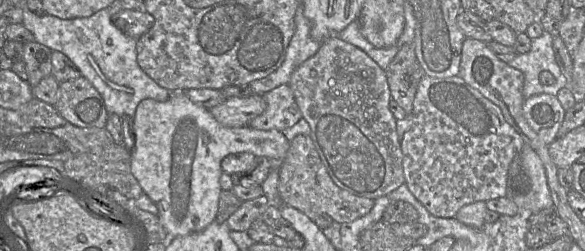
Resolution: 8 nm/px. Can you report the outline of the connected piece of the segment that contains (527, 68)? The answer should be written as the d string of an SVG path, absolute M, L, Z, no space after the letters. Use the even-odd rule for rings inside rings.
M544 31L540 37L532 40L531 49L528 53L518 54L507 63L524 74L522 89L524 98L547 93L539 81L539 75L542 71L551 72L559 84L559 88L566 86L565 78L556 61L553 36Z

